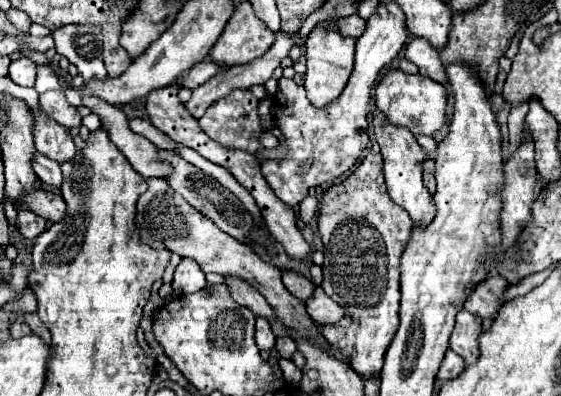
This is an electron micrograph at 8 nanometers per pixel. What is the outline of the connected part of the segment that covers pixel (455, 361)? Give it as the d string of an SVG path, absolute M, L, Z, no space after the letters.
M447 350L447 352L445 352L445 358L443 358L441 366L439 366L437 378L439 378L439 380L451 380L451 378L457 378L457 376L463 372L463 368L465 368L463 358L461 358L459 354L455 354L453 350Z

